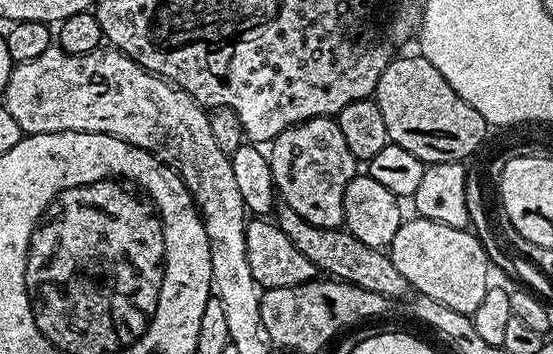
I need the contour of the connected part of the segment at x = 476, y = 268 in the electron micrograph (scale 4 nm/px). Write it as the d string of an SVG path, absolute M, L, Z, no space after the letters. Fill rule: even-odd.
M407 217L396 236L392 236L388 253L392 264L418 294L440 300L440 304L448 304L448 308L456 308L461 314L473 316L492 282L490 257L478 235L469 229L448 228L448 224L436 224L436 220Z

